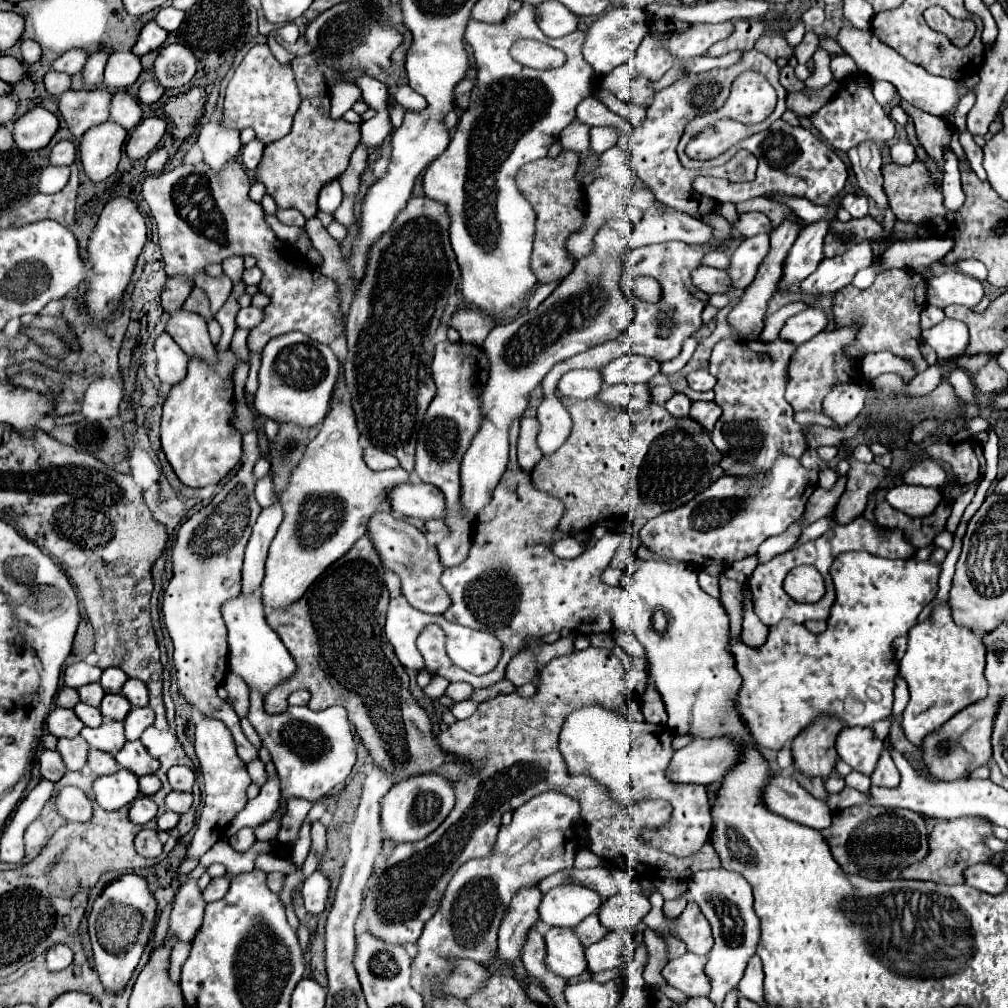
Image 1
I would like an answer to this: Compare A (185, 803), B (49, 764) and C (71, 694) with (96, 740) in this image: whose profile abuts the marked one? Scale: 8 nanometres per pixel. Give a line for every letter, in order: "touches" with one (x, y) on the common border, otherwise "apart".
A: apart
B: apart
C: apart

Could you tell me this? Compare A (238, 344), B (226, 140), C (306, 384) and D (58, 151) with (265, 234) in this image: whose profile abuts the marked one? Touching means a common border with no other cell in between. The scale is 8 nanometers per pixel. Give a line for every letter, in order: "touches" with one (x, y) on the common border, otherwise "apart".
A: touches (246, 341)
B: touches (223, 167)
C: touches (298, 331)
D: apart

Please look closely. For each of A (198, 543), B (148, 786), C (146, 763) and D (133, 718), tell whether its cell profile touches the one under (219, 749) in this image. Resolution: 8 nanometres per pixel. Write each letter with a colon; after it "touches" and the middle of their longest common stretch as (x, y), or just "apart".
A: touches (231, 736)
B: apart
C: apart
D: apart

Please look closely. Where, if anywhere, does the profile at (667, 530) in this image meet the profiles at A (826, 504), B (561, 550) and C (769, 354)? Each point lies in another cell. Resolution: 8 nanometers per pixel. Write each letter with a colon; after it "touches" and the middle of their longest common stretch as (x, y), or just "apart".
A: touches (807, 501)
B: apart
C: touches (762, 474)

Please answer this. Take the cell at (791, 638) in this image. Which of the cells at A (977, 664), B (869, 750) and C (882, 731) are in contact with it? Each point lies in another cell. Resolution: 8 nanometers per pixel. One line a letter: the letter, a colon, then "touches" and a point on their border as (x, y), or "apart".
A: touches (911, 627)
B: touches (859, 725)
C: touches (880, 719)

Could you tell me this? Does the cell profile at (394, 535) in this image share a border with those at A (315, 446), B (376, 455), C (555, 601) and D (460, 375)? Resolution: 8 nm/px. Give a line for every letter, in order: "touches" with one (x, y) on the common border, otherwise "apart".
A: touches (369, 521)
B: apart
C: touches (444, 591)
D: touches (439, 557)

